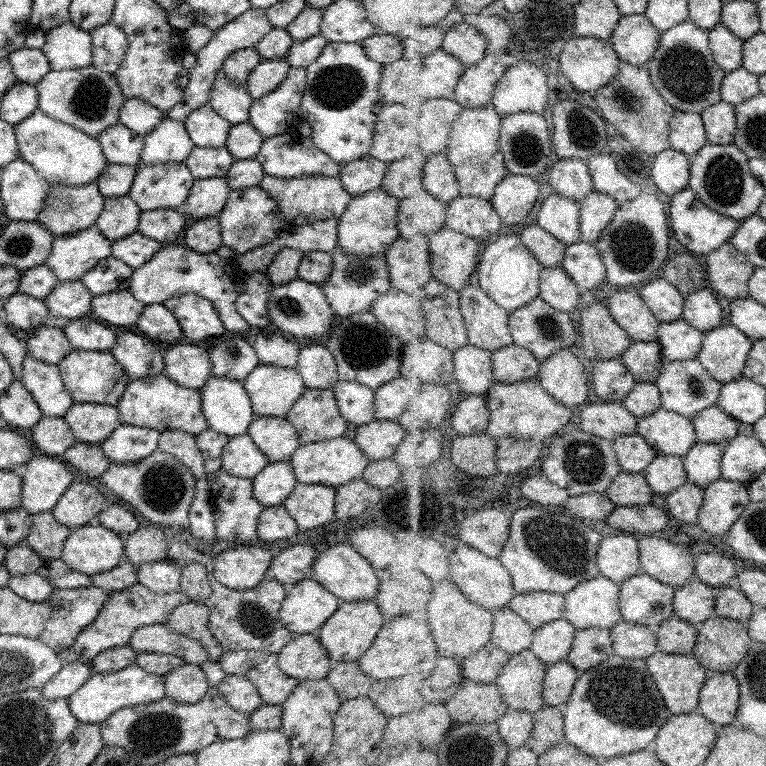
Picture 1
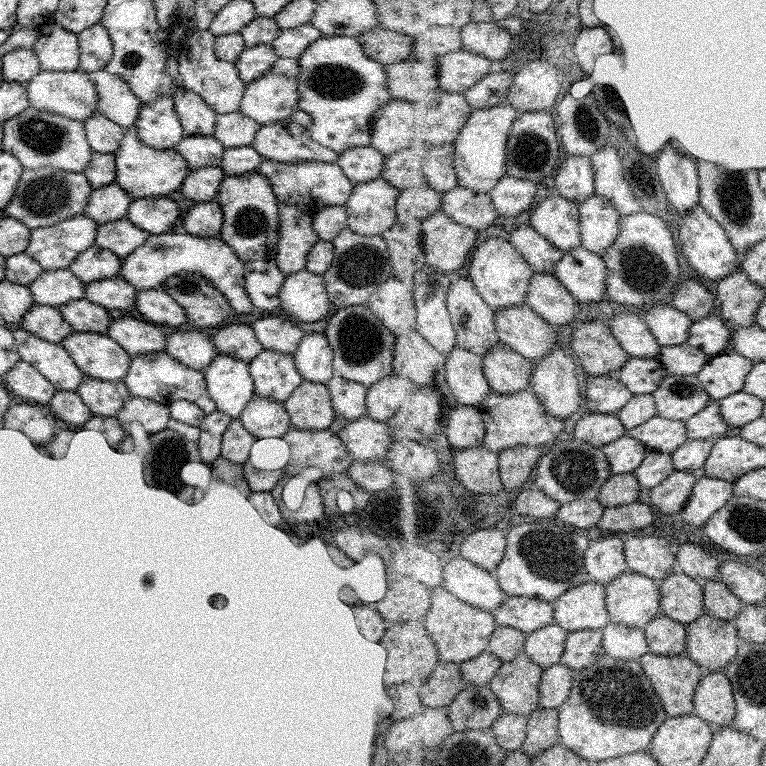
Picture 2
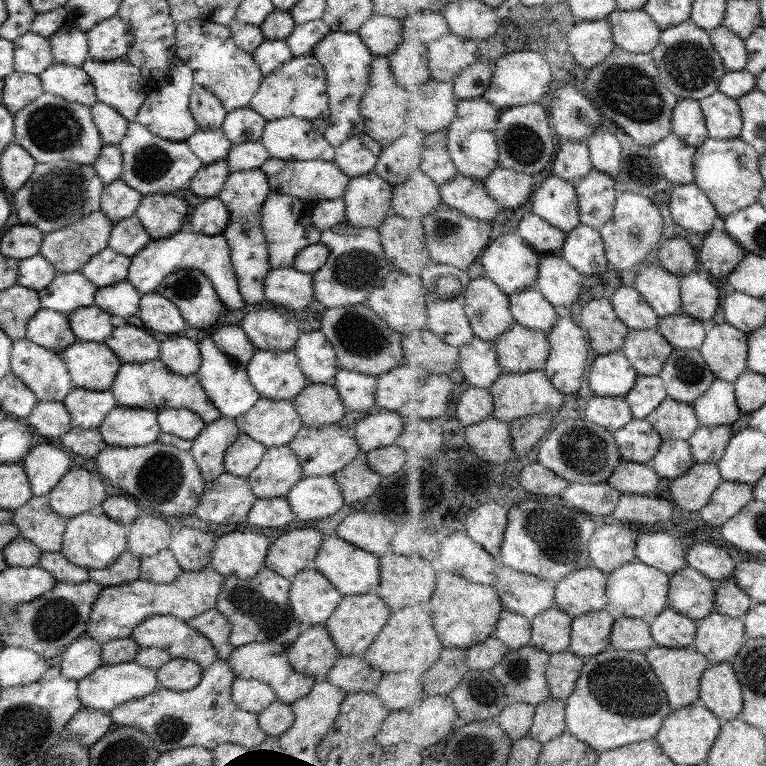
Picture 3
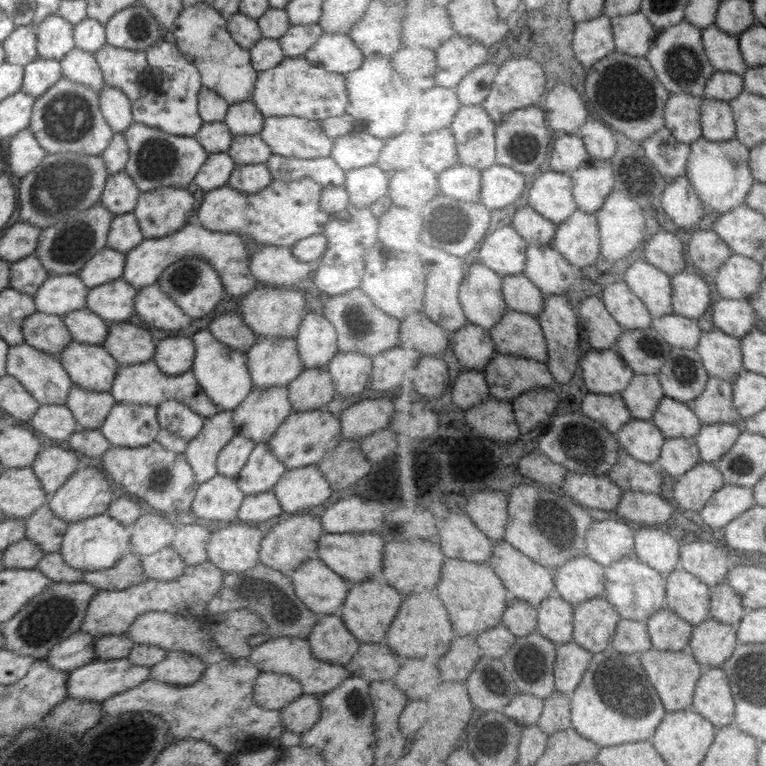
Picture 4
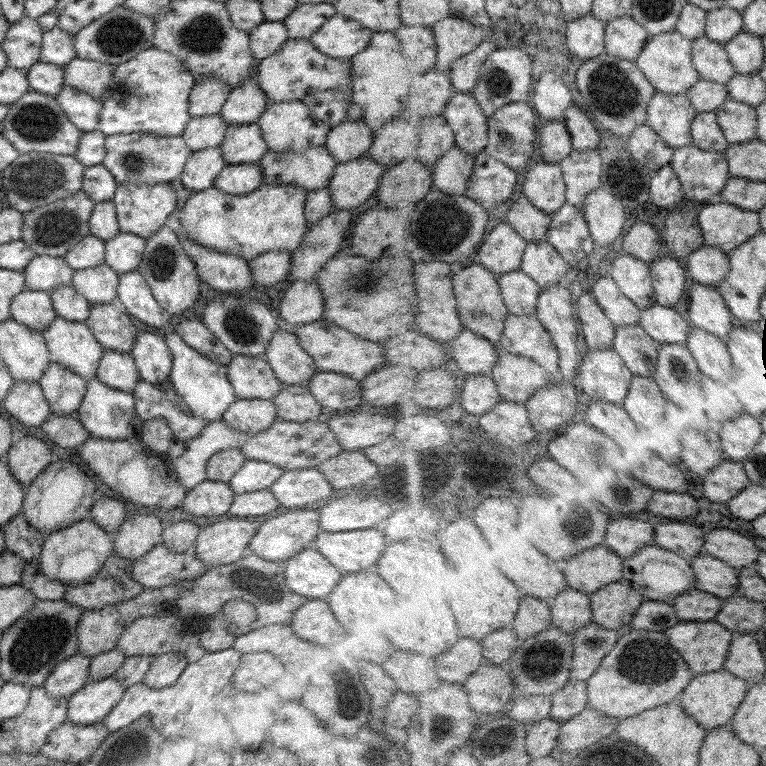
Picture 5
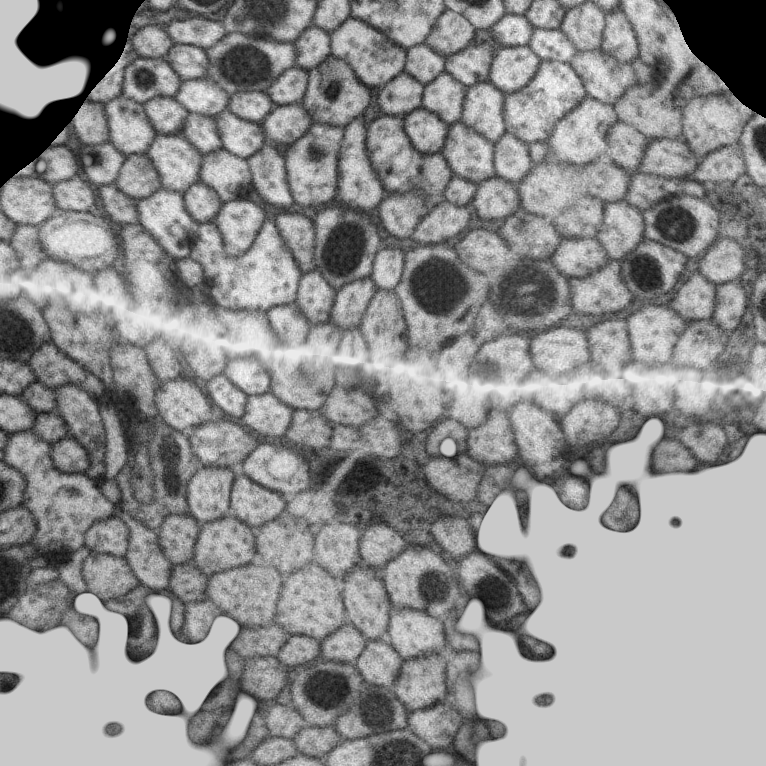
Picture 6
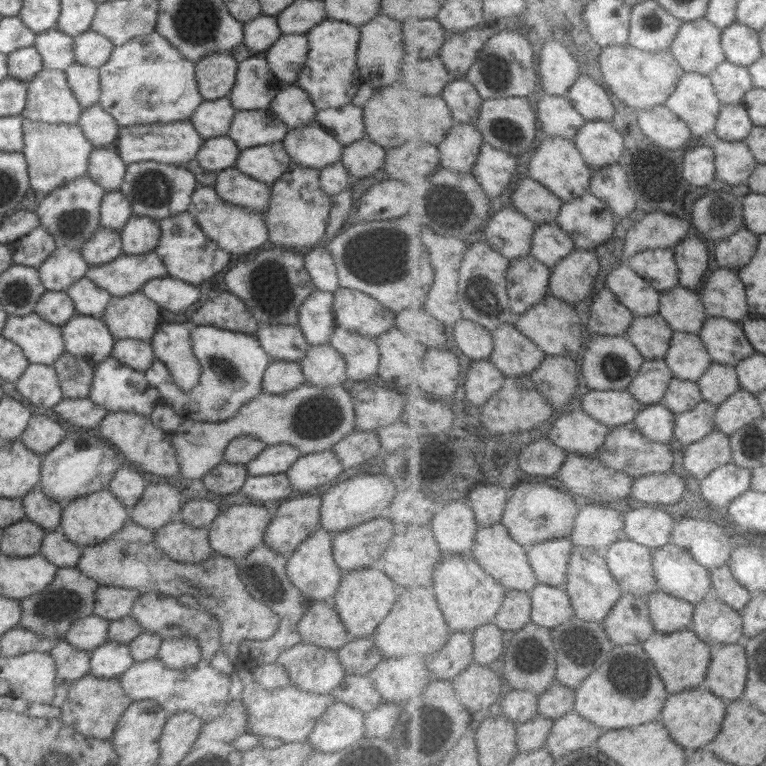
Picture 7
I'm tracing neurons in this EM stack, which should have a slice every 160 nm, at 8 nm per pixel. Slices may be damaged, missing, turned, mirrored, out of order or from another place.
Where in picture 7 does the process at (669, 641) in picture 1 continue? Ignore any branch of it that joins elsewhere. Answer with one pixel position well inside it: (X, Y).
(670, 615)

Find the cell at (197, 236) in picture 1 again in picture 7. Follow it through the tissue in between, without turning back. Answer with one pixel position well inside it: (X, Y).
(234, 189)

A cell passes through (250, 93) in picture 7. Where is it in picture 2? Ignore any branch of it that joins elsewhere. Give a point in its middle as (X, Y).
(233, 130)

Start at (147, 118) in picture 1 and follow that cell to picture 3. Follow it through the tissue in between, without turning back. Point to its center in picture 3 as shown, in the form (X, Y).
(118, 84)

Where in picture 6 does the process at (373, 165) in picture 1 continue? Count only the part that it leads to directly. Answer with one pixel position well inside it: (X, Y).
(511, 158)

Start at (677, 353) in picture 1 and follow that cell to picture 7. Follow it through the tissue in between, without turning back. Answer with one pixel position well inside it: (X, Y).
(683, 308)

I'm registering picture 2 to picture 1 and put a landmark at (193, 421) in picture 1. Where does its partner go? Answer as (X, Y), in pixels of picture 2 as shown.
(197, 406)

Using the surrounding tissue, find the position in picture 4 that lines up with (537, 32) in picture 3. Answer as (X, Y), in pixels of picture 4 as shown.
(539, 41)

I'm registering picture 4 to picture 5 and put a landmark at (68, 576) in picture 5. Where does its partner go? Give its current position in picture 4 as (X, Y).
(86, 558)

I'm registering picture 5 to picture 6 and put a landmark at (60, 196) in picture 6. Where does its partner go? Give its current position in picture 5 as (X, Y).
(18, 460)

